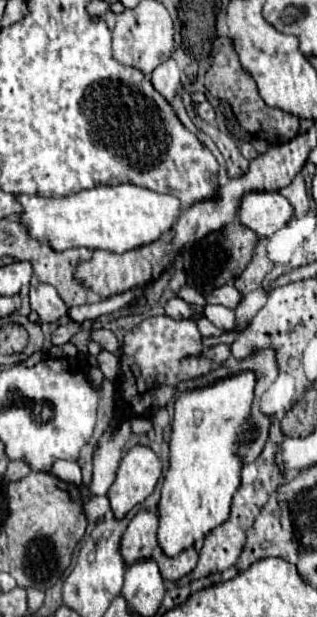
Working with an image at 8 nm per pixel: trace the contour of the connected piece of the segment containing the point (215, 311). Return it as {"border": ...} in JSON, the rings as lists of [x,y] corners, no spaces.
{"border":[[[205,306],[205,316],[221,330],[231,330],[235,326],[235,312],[225,306]]]}

